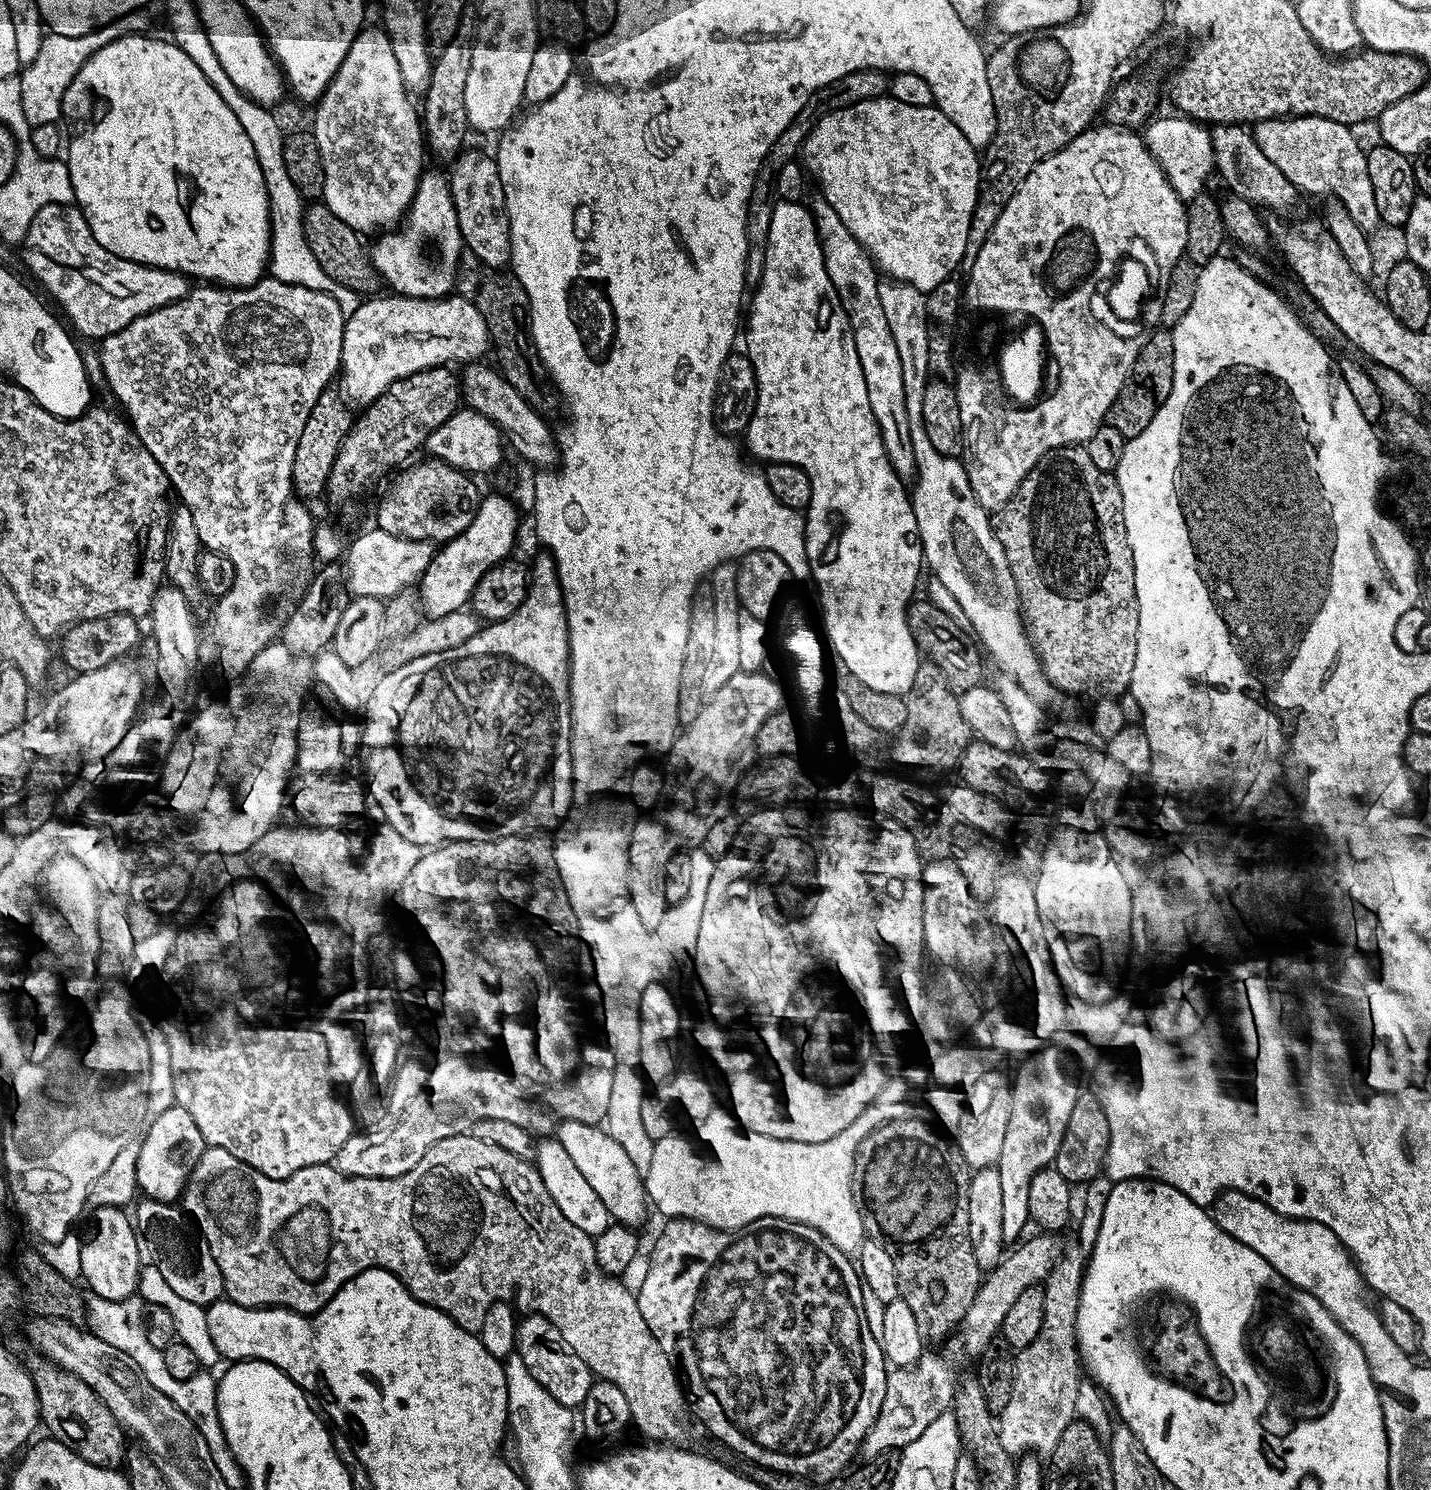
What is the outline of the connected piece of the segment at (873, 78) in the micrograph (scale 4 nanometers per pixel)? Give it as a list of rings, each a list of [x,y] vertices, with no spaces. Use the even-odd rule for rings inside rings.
[[[873,68],[858,70],[854,74],[846,74],[842,78],[837,78],[834,82],[830,82],[830,86],[822,86],[818,89],[794,118],[794,122],[790,122],[790,126],[786,126],[786,130],[782,130],[782,134],[778,134],[778,142],[774,142],[774,146],[770,146],[770,154],[766,154],[766,158],[758,170],[756,181],[750,190],[750,202],[746,210],[748,253],[746,254],[744,283],[749,289],[755,290],[759,286],[762,270],[766,266],[766,246],[770,238],[770,221],[774,219],[774,206],[778,202],[778,170],[782,170],[782,166],[793,163],[801,155],[804,140],[816,124],[818,114],[842,110],[846,106],[854,106],[858,102],[873,100],[885,95],[889,88],[889,77]]]

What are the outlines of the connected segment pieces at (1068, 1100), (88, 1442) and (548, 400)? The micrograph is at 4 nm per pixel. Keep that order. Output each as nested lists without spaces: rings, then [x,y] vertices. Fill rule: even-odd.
[[[1048,1046],[1025,1059],[1020,1073],[1014,1076],[1010,1123],[1006,1126],[998,1165],[1002,1178],[1002,1234],[1008,1242],[1019,1241],[1020,1231],[1029,1227],[1030,1178],[1055,1161],[1066,1122],[1070,1122],[1070,1110],[1074,1110],[1078,1087],[1064,1069],[1064,1060],[1066,1056],[1061,1049]]]
[[[32,1354],[26,1360],[28,1373],[32,1376],[36,1397],[40,1403],[40,1424],[51,1439],[62,1442],[78,1458],[90,1462],[94,1466],[119,1469],[126,1455],[126,1433],[124,1427],[117,1422],[114,1414],[106,1410],[106,1406],[92,1390],[74,1374],[65,1368],[59,1368],[45,1356]]]
[[[488,274],[481,279],[474,303],[488,327],[490,348],[493,353],[496,351],[500,375],[536,412],[549,414],[548,412],[554,411],[556,400],[558,404],[558,393],[550,383],[548,369],[540,361],[540,355],[532,343],[528,295],[524,287],[511,274]]]

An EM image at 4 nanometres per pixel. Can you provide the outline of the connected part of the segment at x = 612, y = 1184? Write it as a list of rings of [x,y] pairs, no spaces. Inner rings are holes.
[[[573,1119],[559,1121],[554,1128],[554,1138],[559,1141],[566,1154],[573,1159],[574,1166],[583,1175],[586,1182],[597,1191],[598,1198],[602,1199],[602,1204],[606,1206],[609,1217],[615,1222],[626,1225],[629,1228],[641,1227],[641,1223],[646,1218],[648,1211],[647,1192],[644,1188],[642,1173],[634,1166],[634,1162],[627,1157],[626,1150],[616,1142],[612,1135],[599,1125],[582,1122],[574,1122]]]

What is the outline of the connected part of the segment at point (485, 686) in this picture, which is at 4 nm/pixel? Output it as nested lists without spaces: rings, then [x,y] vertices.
[[[543,554],[543,555],[544,555],[544,556],[540,556],[540,557],[538,557],[538,558],[537,558],[537,560],[536,560],[536,561],[534,561],[534,562],[533,562],[533,561],[531,561],[531,564],[530,564],[530,579],[529,579],[529,581],[528,581],[528,593],[527,593],[527,594],[526,594],[526,598],[525,598],[525,599],[524,599],[524,601],[523,601],[523,602],[522,602],[522,606],[518,606],[518,610],[514,610],[514,614],[510,614],[510,618],[506,618],[506,619],[505,619],[505,620],[498,620],[498,621],[495,621],[495,622],[492,622],[492,623],[489,623],[489,624],[488,624],[488,625],[487,625],[487,626],[484,626],[484,627],[481,627],[481,630],[480,630],[480,632],[479,632],[479,633],[478,633],[478,634],[474,634],[474,638],[470,638],[470,642],[462,642],[462,646],[454,646],[454,650],[442,650],[442,651],[441,651],[441,652],[439,652],[439,653],[438,653],[438,654],[426,654],[426,655],[425,655],[425,656],[423,656],[423,657],[422,657],[422,658],[414,658],[414,662],[406,662],[406,663],[405,663],[405,664],[404,664],[404,665],[403,665],[403,666],[401,666],[401,667],[400,667],[400,668],[394,668],[394,669],[391,669],[391,670],[388,670],[388,671],[385,671],[385,672],[384,672],[384,673],[383,673],[383,674],[384,674],[384,675],[385,675],[385,676],[384,676],[384,677],[382,677],[382,678],[381,678],[381,680],[380,680],[380,681],[378,681],[378,682],[377,682],[377,684],[376,684],[376,685],[374,685],[374,686],[373,686],[373,688],[372,688],[372,693],[370,693],[370,694],[369,694],[369,696],[368,696],[368,693],[367,693],[367,696],[366,696],[366,707],[365,707],[365,708],[364,708],[364,709],[363,709],[363,712],[362,712],[362,720],[363,720],[363,724],[362,724],[362,727],[363,727],[363,747],[364,747],[364,748],[365,748],[365,749],[366,749],[366,752],[367,752],[367,748],[368,748],[368,780],[367,780],[367,779],[366,779],[366,788],[367,788],[367,791],[368,791],[368,792],[369,792],[369,793],[370,793],[370,796],[371,796],[371,799],[372,799],[372,796],[373,796],[373,798],[374,798],[374,799],[376,799],[376,804],[377,804],[377,806],[378,806],[378,807],[380,807],[380,812],[381,812],[381,814],[382,814],[382,815],[384,815],[384,816],[382,816],[382,817],[383,817],[383,819],[384,819],[384,820],[385,820],[385,821],[386,821],[386,822],[387,822],[387,823],[388,823],[388,824],[389,824],[389,825],[390,825],[390,826],[392,826],[392,827],[393,827],[393,828],[394,828],[394,830],[398,830],[398,833],[400,833],[400,834],[402,834],[402,836],[403,836],[403,837],[404,837],[404,838],[406,838],[406,840],[407,840],[407,841],[409,841],[409,842],[414,842],[414,843],[418,843],[418,844],[420,844],[420,845],[423,845],[423,846],[439,846],[439,845],[442,845],[442,844],[446,844],[446,843],[448,843],[448,841],[450,841],[450,840],[497,840],[497,839],[498,839],[498,838],[502,838],[502,837],[503,837],[503,836],[519,836],[519,835],[521,835],[521,834],[536,834],[536,833],[539,833],[539,832],[540,832],[540,831],[541,831],[541,830],[548,830],[548,829],[544,829],[544,828],[552,828],[552,827],[553,827],[553,828],[552,828],[552,829],[555,829],[555,828],[556,828],[556,827],[557,827],[557,825],[559,825],[559,824],[560,824],[560,823],[561,823],[561,822],[563,822],[563,821],[565,821],[565,820],[567,820],[567,818],[568,818],[568,814],[569,814],[569,812],[571,812],[571,811],[572,811],[572,711],[571,711],[571,710],[570,710],[570,690],[569,690],[569,689],[568,689],[568,623],[567,623],[567,622],[566,622],[566,610],[565,610],[565,609],[564,609],[564,599],[563,599],[563,598],[562,598],[562,590],[561,590],[561,589],[560,589],[560,579],[559,579],[559,578],[558,578],[558,574],[557,574],[557,573],[556,573],[556,563],[555,563],[555,562],[554,562],[554,561],[552,561],[552,557],[551,557],[551,555],[548,555],[548,554]]]

